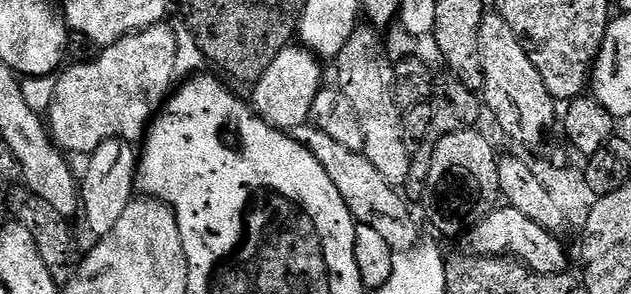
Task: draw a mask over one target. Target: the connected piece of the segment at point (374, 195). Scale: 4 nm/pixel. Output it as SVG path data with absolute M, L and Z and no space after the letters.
M310 122L294 128L293 135L296 140L306 144L317 162L321 162L321 166L325 166L325 172L329 174L329 178L333 178L333 186L341 190L345 206L349 206L352 216L359 224L373 226L373 230L377 230L377 234L381 234L381 238L389 242L392 250L406 250L420 239L406 202L395 193L398 191L392 184L385 182L385 178L377 174L377 166L373 166L373 162L369 162L362 152L346 149Z

